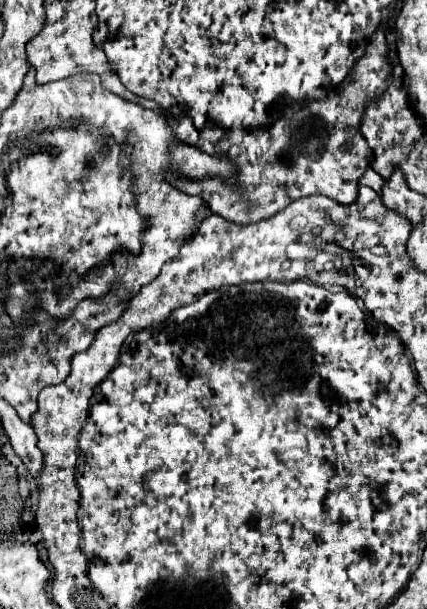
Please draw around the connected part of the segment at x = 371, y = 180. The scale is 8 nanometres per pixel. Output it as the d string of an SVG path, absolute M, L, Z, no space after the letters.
M366 169L366 173L360 177L360 185L366 185L366 187L372 187L378 195L382 195L382 185L384 185L384 179L374 171L374 169Z

